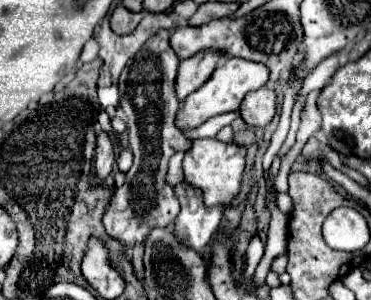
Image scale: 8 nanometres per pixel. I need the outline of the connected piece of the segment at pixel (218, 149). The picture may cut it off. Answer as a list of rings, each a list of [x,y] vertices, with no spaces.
[[[199,138],[193,140],[191,150],[185,152],[185,162],[183,162],[185,182],[189,182],[191,186],[203,192],[205,206],[223,204],[225,208],[229,208],[241,192],[243,170],[245,170],[245,150],[237,144],[225,144],[217,138]]]

